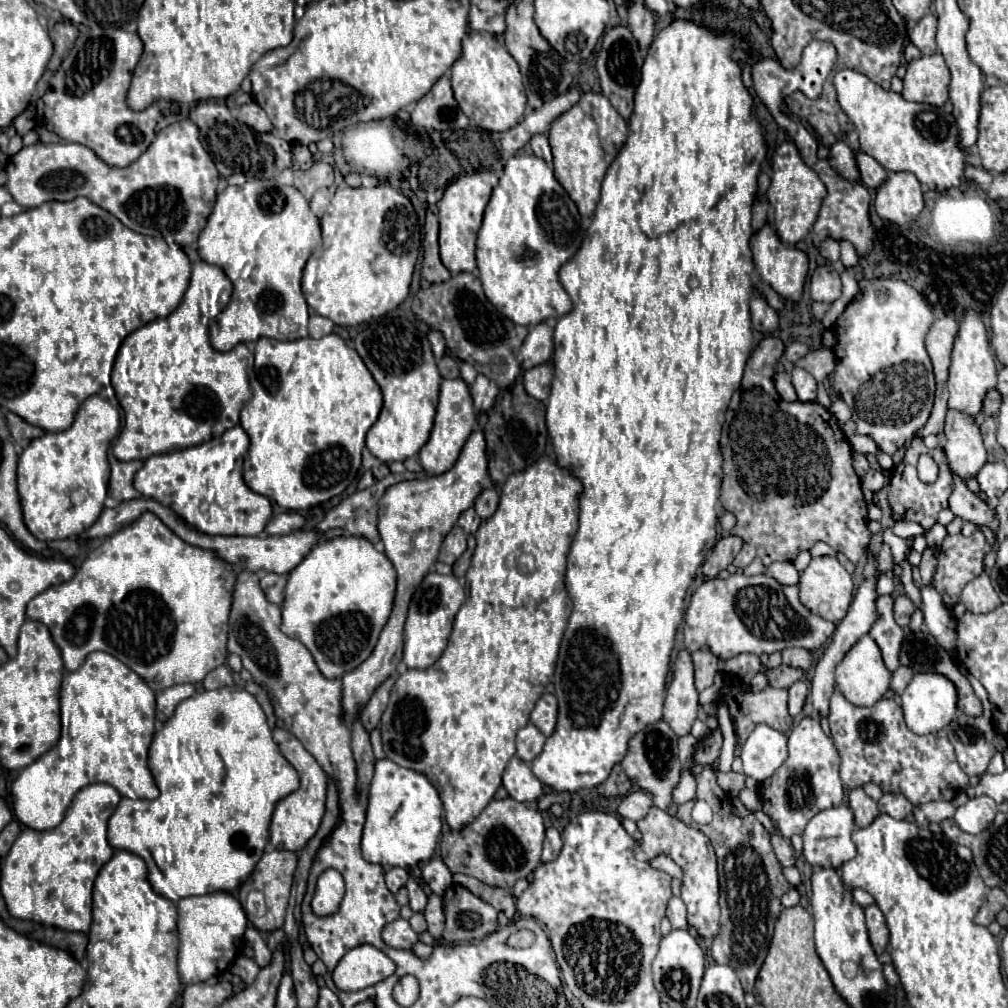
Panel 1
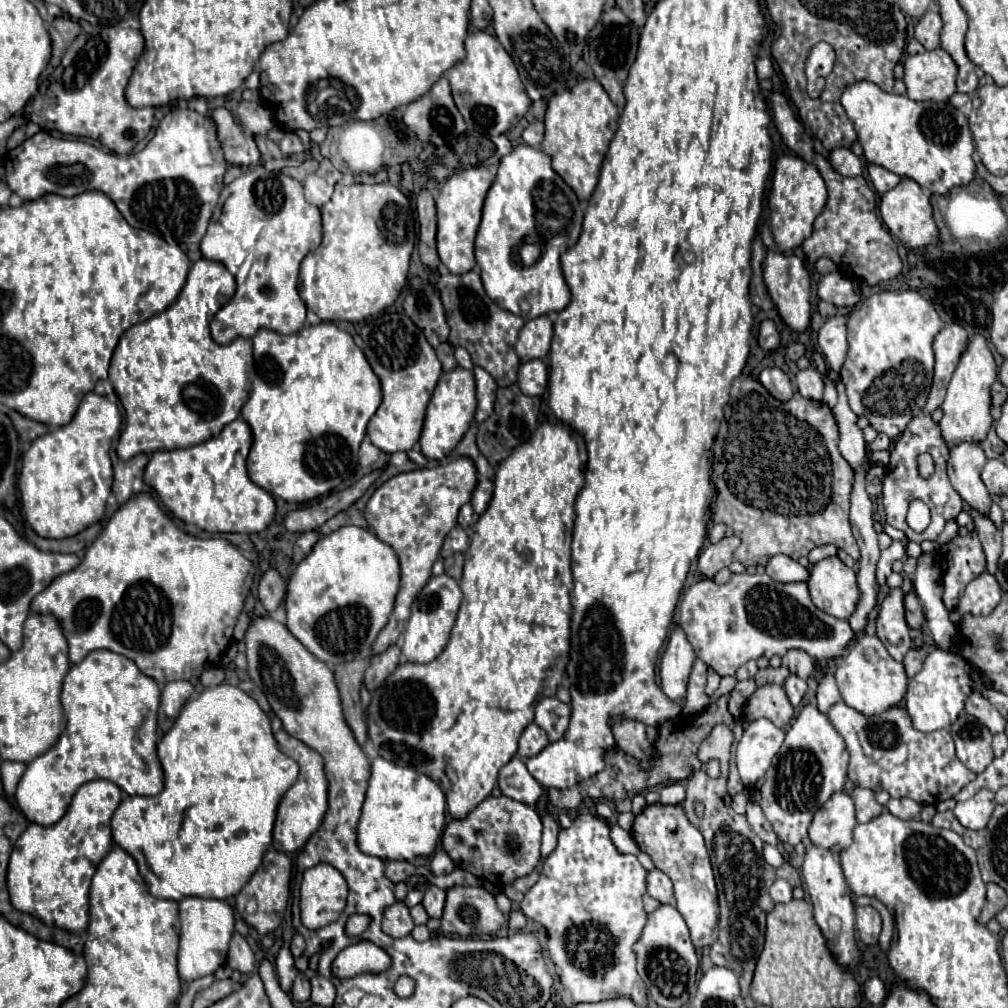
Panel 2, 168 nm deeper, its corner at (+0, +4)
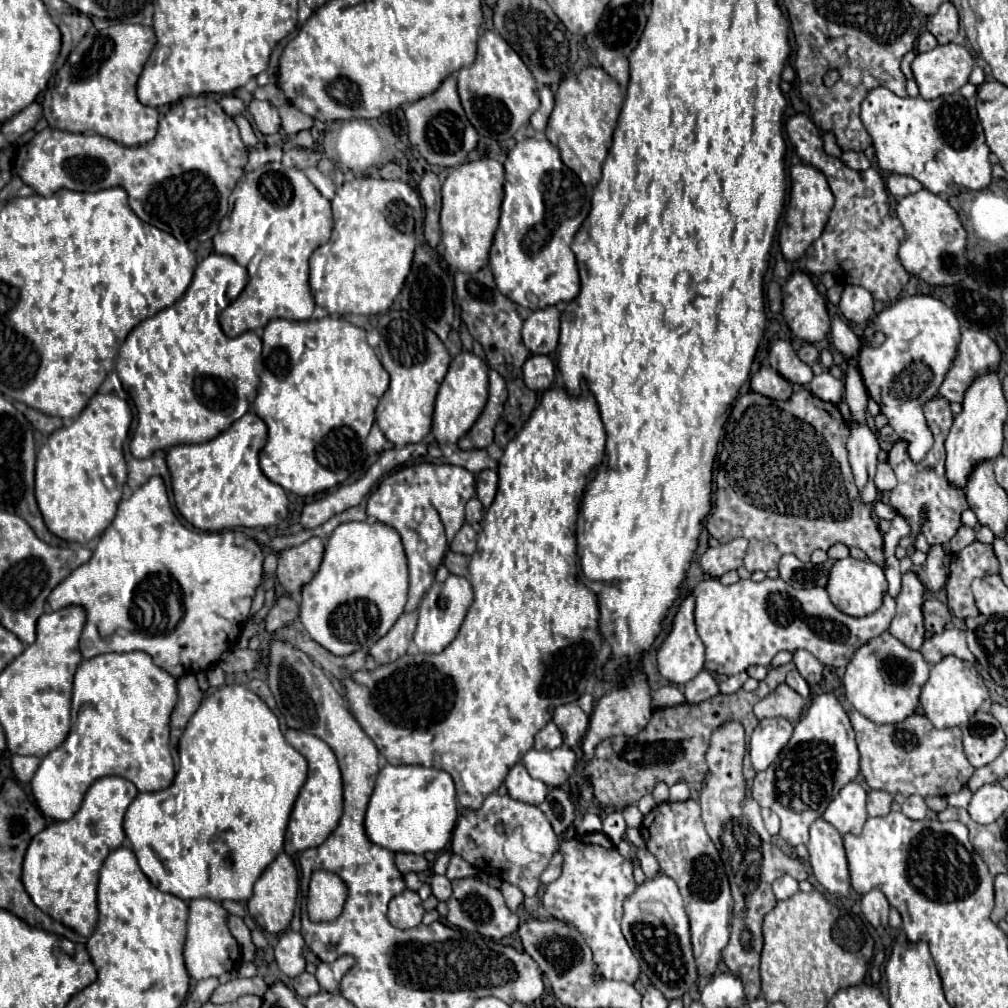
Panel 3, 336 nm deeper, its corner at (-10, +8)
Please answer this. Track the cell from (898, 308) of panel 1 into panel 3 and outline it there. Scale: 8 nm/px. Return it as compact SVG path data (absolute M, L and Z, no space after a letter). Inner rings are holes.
M930 295L902 297L886 305L868 321L860 341L858 369L868 397L880 405L880 411L886 415L888 425L898 437L908 441L908 455L912 461L922 461L932 447L932 433L926 427L924 405L936 397L938 387L956 357L956 345L960 341L960 323L954 311ZM876 331L882 331L886 341L872 347L870 339Z

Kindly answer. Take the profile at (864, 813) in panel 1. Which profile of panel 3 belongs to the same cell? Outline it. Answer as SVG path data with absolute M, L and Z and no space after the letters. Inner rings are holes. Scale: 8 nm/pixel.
M868 791L868 815L878 817L878 815L888 815L890 813L890 803L892 795L886 791Z

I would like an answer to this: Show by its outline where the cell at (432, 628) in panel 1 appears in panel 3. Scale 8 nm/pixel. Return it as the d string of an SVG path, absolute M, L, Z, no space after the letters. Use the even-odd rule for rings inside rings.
M450 575L444 583L434 581L418 607L418 627L414 633L414 643L420 653L442 653L458 635L458 629L472 605L472 585L466 577Z

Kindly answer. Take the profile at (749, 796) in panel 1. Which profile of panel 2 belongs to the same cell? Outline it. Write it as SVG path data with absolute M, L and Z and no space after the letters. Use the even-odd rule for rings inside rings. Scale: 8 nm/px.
M748 801L746 819L748 819L750 827L754 829L754 833L756 833L764 843L770 843L770 845L776 845L776 843L778 843L778 837L776 837L772 825L770 825L768 819L764 817L762 809L760 809L756 803L752 803L752 801Z

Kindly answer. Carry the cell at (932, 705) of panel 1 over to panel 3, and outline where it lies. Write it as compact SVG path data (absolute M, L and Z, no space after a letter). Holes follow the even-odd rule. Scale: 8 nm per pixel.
M954 655L942 657L940 663L930 667L930 677L922 687L920 703L924 707L924 715L932 721L934 727L944 729L944 727L956 727L966 723L972 713L988 699L988 687L984 685L984 679L976 671L974 663L962 661Z

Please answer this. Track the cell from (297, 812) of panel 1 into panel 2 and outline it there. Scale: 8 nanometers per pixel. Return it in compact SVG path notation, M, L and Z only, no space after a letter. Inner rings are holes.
M284 729L276 733L276 741L280 749L292 757L300 765L300 775L298 781L286 791L284 799L280 801L278 813L276 813L276 823L274 823L274 849L282 853L294 853L306 845L310 835L320 827L326 809L328 809L328 779L324 773L324 759L320 753L298 741L296 737L288 735Z

